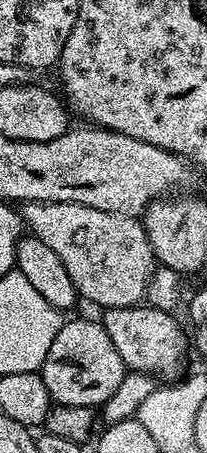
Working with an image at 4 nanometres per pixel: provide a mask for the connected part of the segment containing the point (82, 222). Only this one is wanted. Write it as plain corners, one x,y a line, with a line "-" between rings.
28,200
18,205
17,211
23,218
26,231
41,238
41,242
45,242
45,246
49,246
49,250
54,250
57,258
61,258
65,270
69,270
69,278
73,278
73,286
84,301
92,300
99,304
100,309
133,308
146,297
147,286
156,270
157,261
153,246
149,246
142,219
93,210
93,206
81,206
73,202

